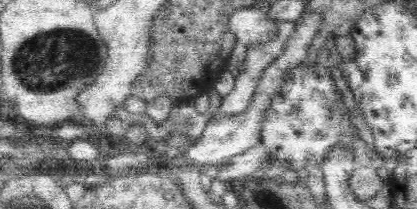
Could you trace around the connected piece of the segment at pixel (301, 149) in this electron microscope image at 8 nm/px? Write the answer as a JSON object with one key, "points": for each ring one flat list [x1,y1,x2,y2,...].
{"points":[[302,61,285,74,284,84,271,98,264,115,260,142,268,149,268,161,278,162,278,166,283,164,286,170,321,169,327,155,339,145,354,149,359,132,352,124,353,120,353,116,346,113,342,93,336,87,329,68]]}

